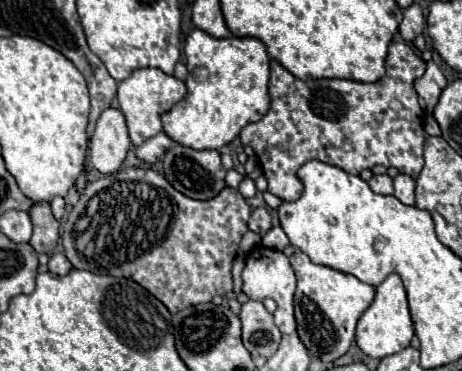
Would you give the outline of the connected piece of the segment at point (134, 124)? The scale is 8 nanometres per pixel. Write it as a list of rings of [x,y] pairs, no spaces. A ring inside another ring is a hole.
[[[140,68],[134,70],[130,78],[122,80],[118,84],[118,102],[120,102],[120,110],[126,116],[132,144],[140,146],[148,138],[162,132],[162,114],[170,112],[172,106],[184,98],[184,94],[186,94],[186,84],[176,80],[174,76],[164,74],[158,68]]]

